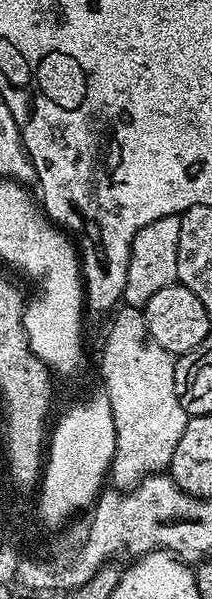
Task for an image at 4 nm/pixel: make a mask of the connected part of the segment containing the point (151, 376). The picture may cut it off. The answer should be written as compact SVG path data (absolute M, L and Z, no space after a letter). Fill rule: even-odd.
M123 305L113 311L112 317L106 330L106 343L102 346L104 392L112 402L117 436L108 478L117 489L125 492L169 467L172 452L176 452L176 444L180 436L184 436L188 415L178 402L175 355L160 348L152 338L145 313L137 306Z

